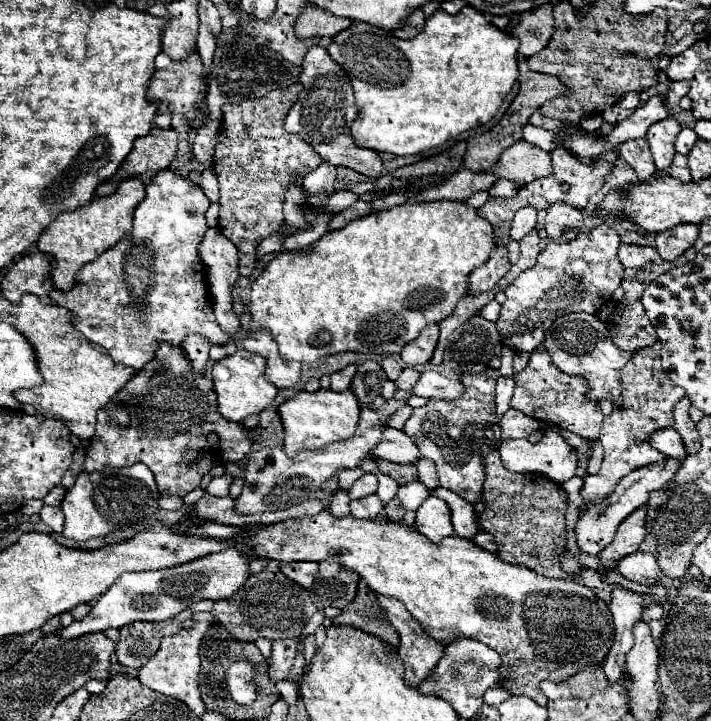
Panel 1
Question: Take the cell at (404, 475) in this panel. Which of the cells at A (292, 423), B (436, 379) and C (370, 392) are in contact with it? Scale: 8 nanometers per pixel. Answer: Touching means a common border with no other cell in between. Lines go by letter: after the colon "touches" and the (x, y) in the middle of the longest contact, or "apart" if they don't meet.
A: apart
B: apart
C: apart

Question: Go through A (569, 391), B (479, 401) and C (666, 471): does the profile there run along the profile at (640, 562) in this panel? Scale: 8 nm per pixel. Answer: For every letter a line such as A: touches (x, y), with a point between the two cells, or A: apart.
A: apart
B: apart
C: apart

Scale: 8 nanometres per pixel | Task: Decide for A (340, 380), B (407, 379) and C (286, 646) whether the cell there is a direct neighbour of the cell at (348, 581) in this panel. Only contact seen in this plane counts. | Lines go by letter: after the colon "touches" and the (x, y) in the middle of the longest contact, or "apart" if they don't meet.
A: apart
B: apart
C: apart

